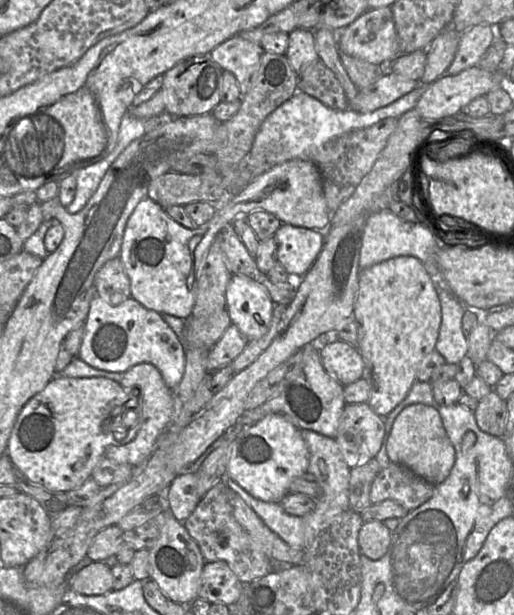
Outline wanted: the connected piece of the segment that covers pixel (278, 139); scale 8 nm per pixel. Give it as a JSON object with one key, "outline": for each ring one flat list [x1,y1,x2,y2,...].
{"outline":[[421,83,393,103,366,113,351,109,334,110,311,96,297,92,263,121,254,136,250,151,243,158,245,168,253,177,258,177,273,166,292,159,311,160,314,163,316,155,321,153,322,148,333,139,354,130,370,127,386,118,398,119,414,109,425,87,426,85]]}

